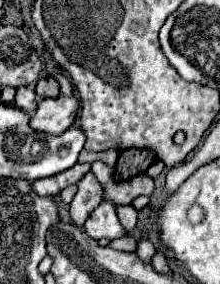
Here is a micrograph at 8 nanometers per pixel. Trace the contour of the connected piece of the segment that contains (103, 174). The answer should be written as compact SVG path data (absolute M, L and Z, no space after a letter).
M95 161L91 165L91 171L95 173L97 181L101 183L103 187L103 199L109 199L113 205L131 205L131 201L139 195L151 195L155 185L153 185L153 179L147 177L145 173L141 173L139 177L133 177L129 181L115 181L113 177L113 167L101 163L101 161Z

